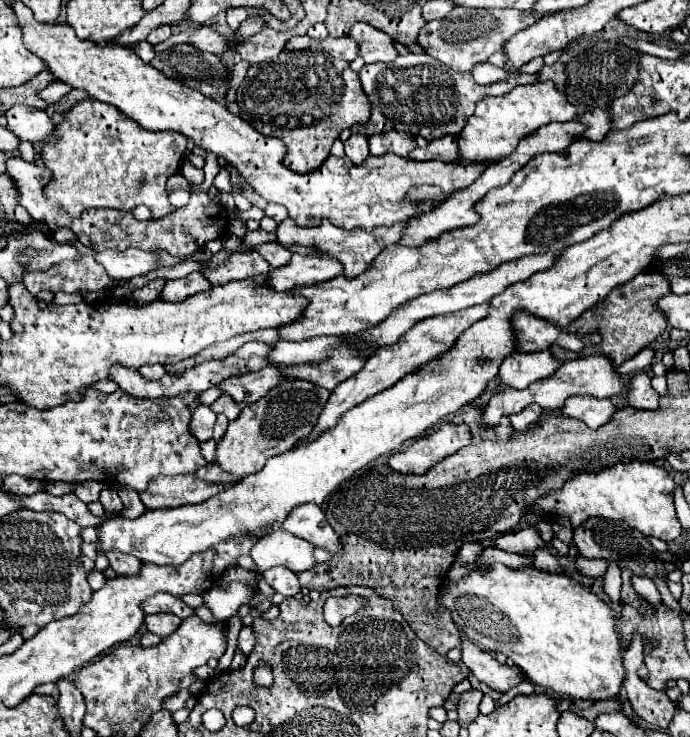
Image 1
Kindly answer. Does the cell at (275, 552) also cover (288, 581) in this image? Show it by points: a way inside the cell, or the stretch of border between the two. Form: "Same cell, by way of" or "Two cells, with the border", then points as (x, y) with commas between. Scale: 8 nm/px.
Two cells, with the border (259, 575), (261, 573), (266, 572), (266, 570), (270, 570), (270, 568), (275, 568), (278, 566), (290, 568), (292, 572), (295, 572), (298, 575)

